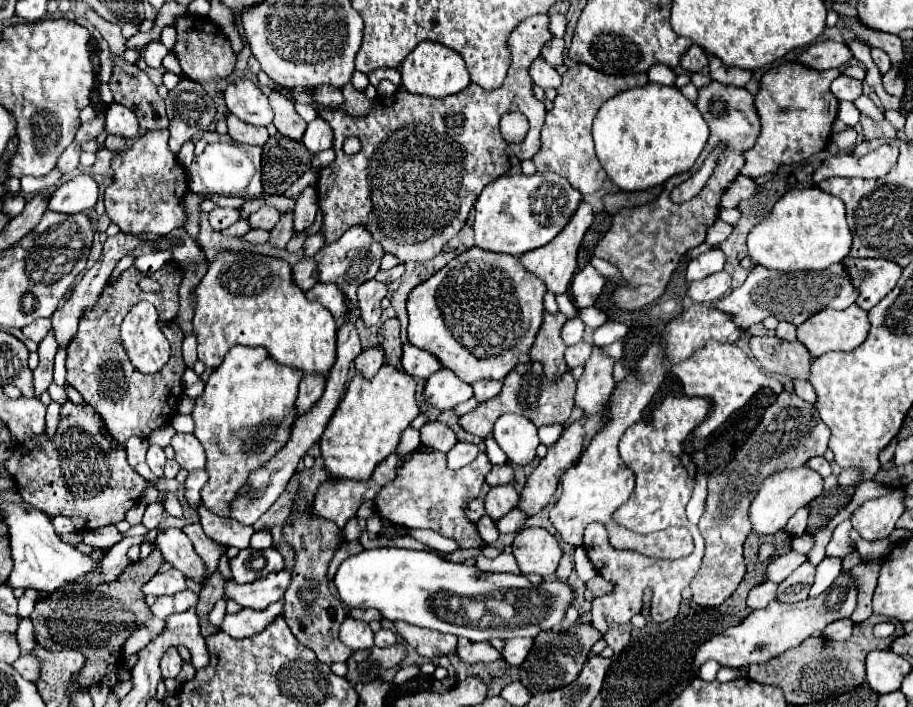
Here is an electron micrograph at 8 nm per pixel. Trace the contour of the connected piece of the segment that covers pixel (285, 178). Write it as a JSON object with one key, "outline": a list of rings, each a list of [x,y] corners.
{"outline":[[[271,136],[263,146],[263,188],[269,194],[281,194],[299,176],[311,170],[313,154],[301,140]]]}

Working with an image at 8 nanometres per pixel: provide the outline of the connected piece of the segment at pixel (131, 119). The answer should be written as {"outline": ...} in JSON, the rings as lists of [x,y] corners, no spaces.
{"outline":[[[113,102],[107,110],[107,124],[105,124],[105,132],[107,134],[119,134],[127,140],[137,138],[139,134],[139,122],[133,110],[129,110],[123,104]]]}

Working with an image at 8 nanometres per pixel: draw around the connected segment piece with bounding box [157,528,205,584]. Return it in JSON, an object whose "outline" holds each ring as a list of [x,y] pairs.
{"outline":[[[167,528],[157,534],[157,546],[167,562],[171,562],[185,576],[205,584],[205,564],[195,554],[191,540],[179,528]]]}

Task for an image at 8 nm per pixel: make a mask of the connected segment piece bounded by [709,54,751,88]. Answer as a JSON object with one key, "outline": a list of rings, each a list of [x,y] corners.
{"outline":[[[709,54],[709,76],[721,84],[727,86],[739,86],[743,88],[749,80],[751,80],[751,72],[743,70],[743,68],[731,68],[727,64],[723,64],[717,56]]]}

